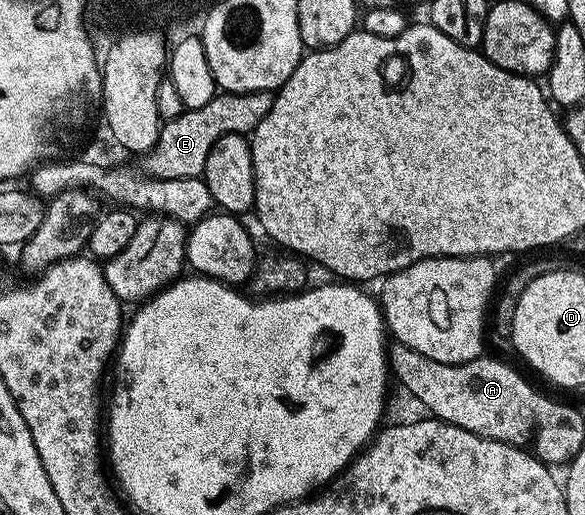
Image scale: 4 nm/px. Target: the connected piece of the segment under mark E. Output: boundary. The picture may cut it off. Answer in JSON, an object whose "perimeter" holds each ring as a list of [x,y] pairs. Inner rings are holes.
{"perimeter":[[[261,90],[255,94],[228,94],[219,92],[214,95],[204,108],[195,110],[183,109],[180,116],[171,122],[162,122],[158,132],[158,143],[145,155],[145,173],[151,178],[200,178],[204,172],[204,164],[208,160],[208,152],[212,152],[212,144],[220,140],[220,136],[229,134],[249,135],[268,116],[268,108],[272,108],[275,91]]]}

